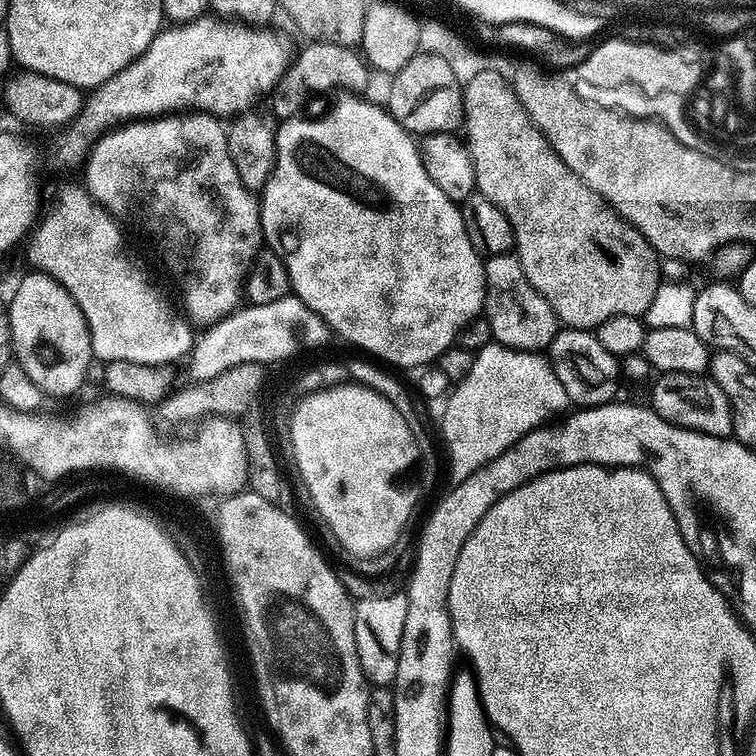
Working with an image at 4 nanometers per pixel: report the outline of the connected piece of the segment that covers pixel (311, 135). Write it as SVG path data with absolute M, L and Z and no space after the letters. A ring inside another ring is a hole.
M344 98L344 99L348 99L348 100L340 100L340 101L338 101L338 102L337 102L337 104L336 104L336 105L334 105L334 106L333 106L333 108L332 108L332 112L328 112L328 113L326 113L326 114L325 114L325 116L324 116L324 117L322 117L322 118L321 118L321 120L296 120L296 118L289 118L289 119L281 119L281 120L280 120L280 121L279 121L279 124L278 124L278 127L277 127L277 128L276 128L276 165L275 165L275 166L274 166L274 170L273 170L273 171L272 171L272 173L271 173L271 174L270 174L270 178L269 178L269 179L268 179L268 181L267 181L267 182L266 182L266 186L265 186L265 187L264 187L264 189L262 189L262 195L261 195L261 196L260 196L260 197L259 197L259 201L260 201L260 221L261 221L261 222L262 222L262 230L263 230L263 231L264 231L264 244L265 244L265 245L267 245L267 247L268 247L268 248L269 248L269 249L271 249L271 251L274 251L274 252L276 252L276 253L277 253L277 254L278 254L278 258L282 258L282 262L283 262L283 263L284 263L284 265L285 265L285 266L286 266L286 270L287 270L287 271L288 271L288 273L289 273L289 274L290 274L290 282L291 282L291 283L292 283L292 292L293 292L293 293L294 293L294 294L295 294L295 296L296 296L296 297L298 297L298 299L300 299L300 300L301 300L301 302L303 302L303 303L304 303L304 304L305 304L305 305L306 305L306 306L310 306L310 310L314 310L314 314L318 314L318 315L319 315L319 316L320 316L320 317L321 317L321 318L322 318L322 319L323 319L323 320L325 320L325 322L327 322L327 323L328 323L328 327L329 327L329 329L331 329L331 331L332 331L332 332L333 332L333 333L335 333L335 335L336 335L336 332L337 332L337 334L338 334L338 335L340 335L340 336L341 336L341 338L342 338L342 339L344 339L344 340L349 340L349 342L350 342L350 343L352 343L352 344L353 344L353 346L354 346L354 347L356 347L356 348L361 348L361 350L362 350L362 351L364 351L364 352L361 352L361 353L364 353L364 354L367 354L367 355L368 355L368 356L369 356L369 357L372 357L372 358L375 358L375 359L376 359L376 360L377 360L377 361L380 361L380 362L383 362L383 363L384 363L384 364L385 364L385 365L388 365L388 366L393 366L393 365L392 365L392 364L397 364L397 366L398 366L398 367L400 367L400 368L404 368L404 370L410 370L410 369L412 369L412 368L413 368L413 367L414 367L414 366L418 366L418 365L419 365L419 364L430 364L430 363L433 363L433 362L436 362L436 361L439 361L439 358L440 358L440 356L441 356L441 354L442 354L442 353L444 353L444 351L446 351L446 349L448 349L448 348L451 348L451 347L453 347L453 345L455 345L455 344L456 344L456 343L457 343L457 340L458 340L458 337L459 337L459 335L460 335L460 332L461 332L461 330L462 330L462 329L464 329L464 327L465 327L465 326L467 326L467 324L468 324L468 323L470 323L470 321L472 321L472 320L475 320L475 319L477 319L477 317L479 317L479 316L480 316L480 315L481 315L481 313L483 313L483 311L484 311L484 295L485 295L485 294L486 294L486 286L485 286L485 285L484 285L484 260L483 260L483 259L482 259L482 257L481 257L481 255L480 255L480 253L478 253L478 252L476 252L476 251L475 251L475 250L474 250L474 246L473 246L473 245L472 245L472 243L471 243L471 242L470 242L470 238L469 238L469 237L468 237L468 235L467 235L467 234L466 234L466 222L462 222L462 214L461 214L461 213L460 213L460 204L459 204L459 203L457 203L457 201L454 201L454 200L451 200L451 199L450 199L450 198L446 198L446 194L442 194L442 190L438 190L438 186L434 186L434 182L430 182L430 174L426 174L426 170L425 170L425 169L424 169L424 167L423 167L423 166L422 166L422 158L421 158L421 157L420 157L420 149L419 149L419 147L418 147L418 144L417 144L417 141L416 141L416 140L415 140L415 139L413 139L413 137L412 137L412 136L411 136L411 135L409 135L409 133L407 133L407 132L405 132L405 130L404 130L404 127L403 127L403 126L402 126L402 125L401 125L401 124L399 124L399 123L398 123L398 121L396 121L396 120L395 120L395 118L394 118L394 117L393 117L393 116L391 116L391 114L390 114L390 113L389 113L389 112L388 112L388 109L387 109L387 107L384 107L384 106L381 106L381 105L380 105L380 108L379 108L379 106L378 106L378 105L376 105L376 104L371 104L371 102L370 102L370 101L368 101L368 100L362 100L362 99L366 99L366 98Z

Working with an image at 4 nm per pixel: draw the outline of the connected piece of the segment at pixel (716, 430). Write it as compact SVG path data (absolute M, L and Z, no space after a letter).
M661 372L651 381L651 384L650 407L666 422L707 436L728 438L733 435L732 407L722 386L713 382L711 376L699 372Z

